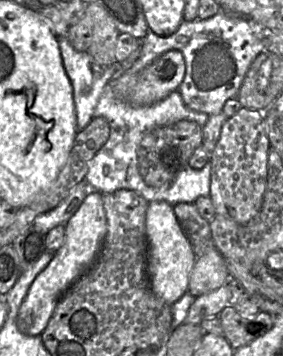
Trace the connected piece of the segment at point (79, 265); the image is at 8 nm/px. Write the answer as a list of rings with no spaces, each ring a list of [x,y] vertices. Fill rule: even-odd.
[[[92,191],[65,225],[64,242],[48,266],[35,278],[22,302],[16,325],[20,333],[39,336],[66,290],[94,263],[107,233],[102,193]]]

